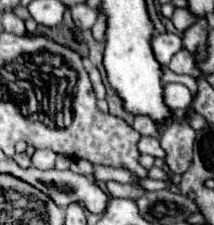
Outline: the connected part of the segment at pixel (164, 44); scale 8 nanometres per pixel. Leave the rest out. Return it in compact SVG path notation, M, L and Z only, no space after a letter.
M163 33L163 35L155 35L151 43L153 43L155 59L157 59L161 65L167 65L167 63L169 63L169 59L171 59L179 49L183 49L181 37L179 37L177 33Z

